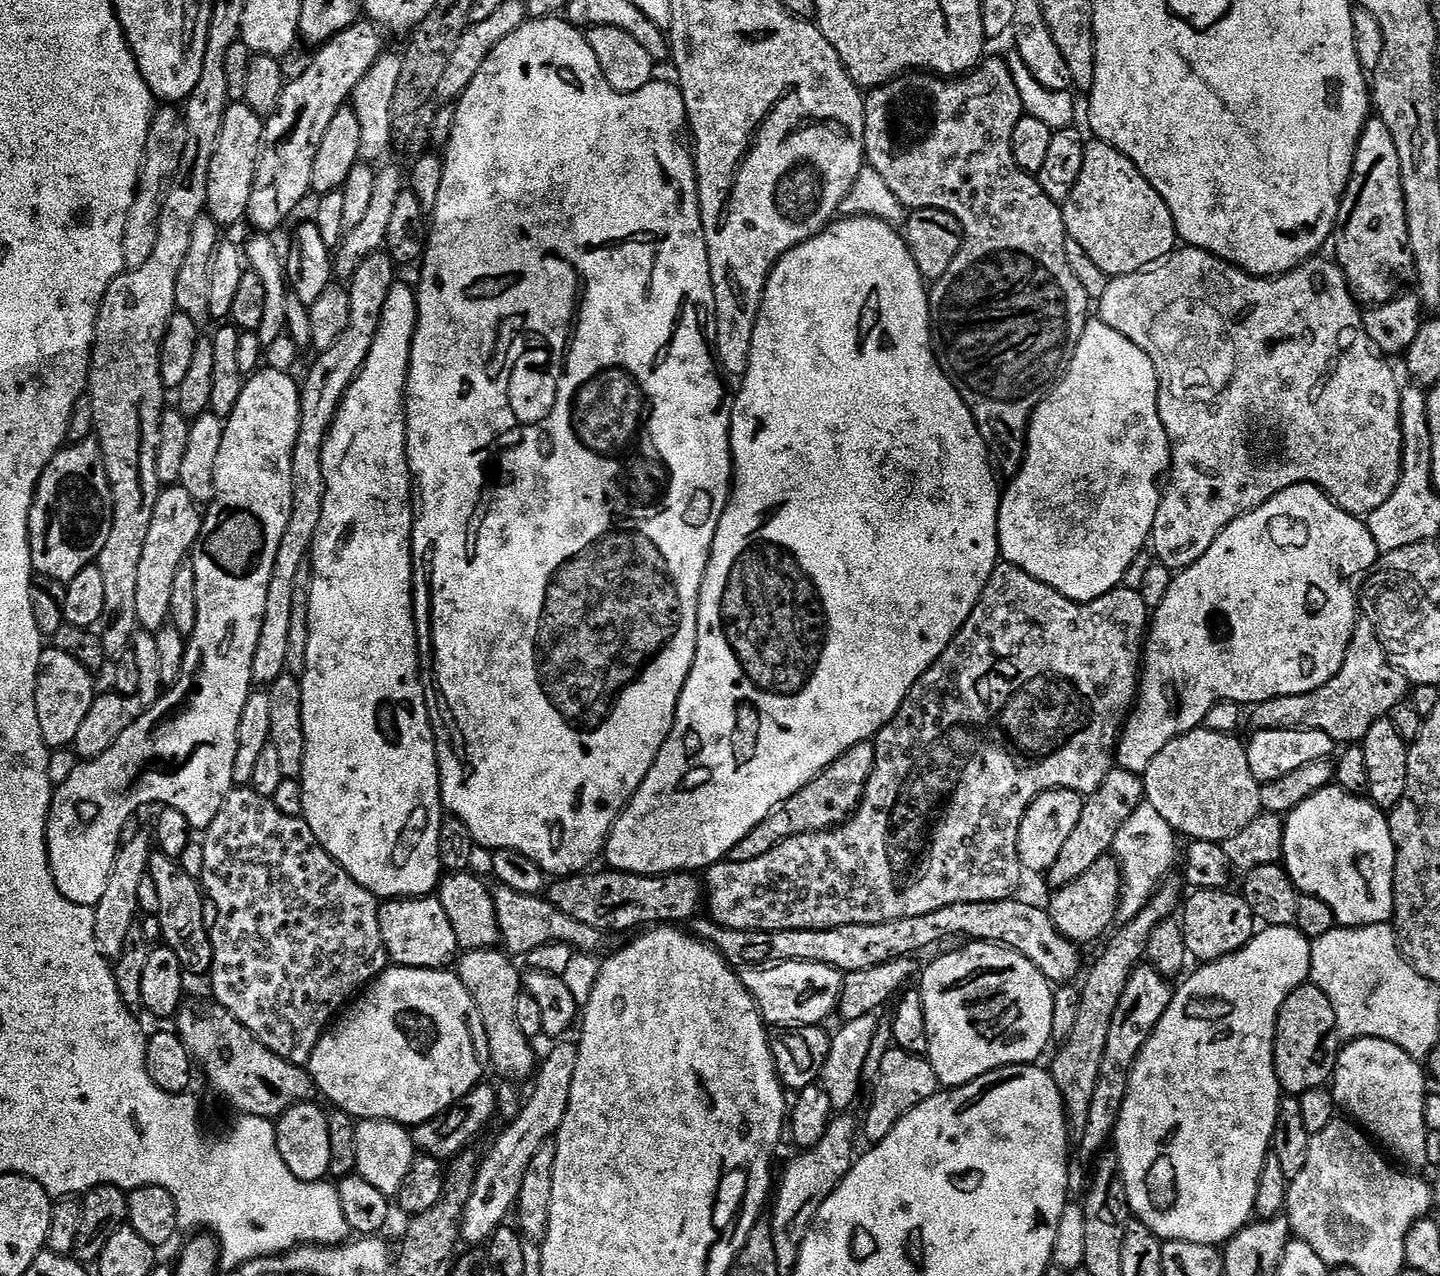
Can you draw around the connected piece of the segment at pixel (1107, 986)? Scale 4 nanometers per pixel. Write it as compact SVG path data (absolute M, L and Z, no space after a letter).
M1169 878L1161 884L1159 890L1150 898L1150 902L1138 914L1127 922L1121 923L1111 933L1112 941L1104 948L1104 953L1096 960L1096 965L1083 977L1084 984L1080 988L1080 1005L1078 1018L1074 1022L1074 1030L1070 1030L1067 1040L1059 1045L1056 1057L1050 1063L1050 1071L1058 1090L1062 1094L1064 1116L1068 1119L1068 1135L1079 1138L1086 1130L1086 1118L1090 1114L1090 1101L1098 1083L1098 1069L1102 1066L1102 1053L1106 1050L1106 1037L1110 1034L1110 1018L1118 1007L1118 998L1122 998L1122 990L1126 990L1126 982L1130 982L1132 972L1140 967L1148 951L1150 934L1154 934L1154 926L1163 920L1175 917L1182 904L1179 879Z

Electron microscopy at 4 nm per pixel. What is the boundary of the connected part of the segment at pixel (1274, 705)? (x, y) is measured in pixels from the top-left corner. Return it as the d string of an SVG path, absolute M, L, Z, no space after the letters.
M1357 634L1352 637L1352 647L1334 678L1313 692L1279 696L1255 705L1252 728L1256 730L1322 730L1344 746L1363 741L1376 720L1385 719L1409 695L1410 685L1402 673L1388 662L1388 656L1376 641L1375 635Z

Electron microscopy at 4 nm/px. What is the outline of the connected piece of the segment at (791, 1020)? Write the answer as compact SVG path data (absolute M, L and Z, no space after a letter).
M779 962L771 966L748 966L739 973L744 989L752 996L756 1009L768 1026L825 1023L828 1015L837 1011L844 976L837 968L810 962Z

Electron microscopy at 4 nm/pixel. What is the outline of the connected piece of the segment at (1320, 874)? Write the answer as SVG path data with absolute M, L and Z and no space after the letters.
M1329 786L1287 813L1282 866L1297 892L1322 898L1334 910L1339 927L1361 928L1393 919L1395 865L1388 816L1364 796Z

